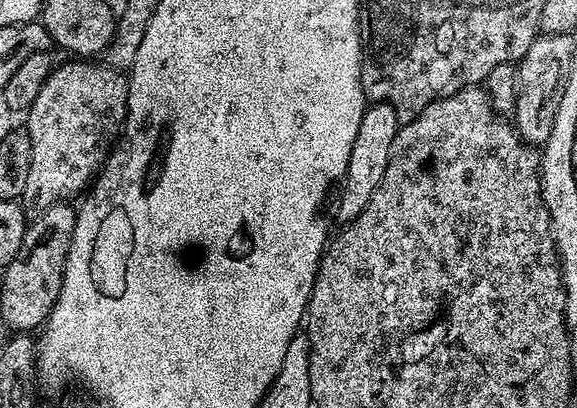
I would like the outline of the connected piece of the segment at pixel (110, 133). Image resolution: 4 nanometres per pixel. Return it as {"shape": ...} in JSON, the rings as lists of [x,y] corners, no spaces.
{"shape":[[[71,62],[75,63],[58,64],[52,70],[25,115],[33,157],[22,202],[32,203],[35,209],[78,196],[99,174],[127,119],[128,76],[102,62]]]}

